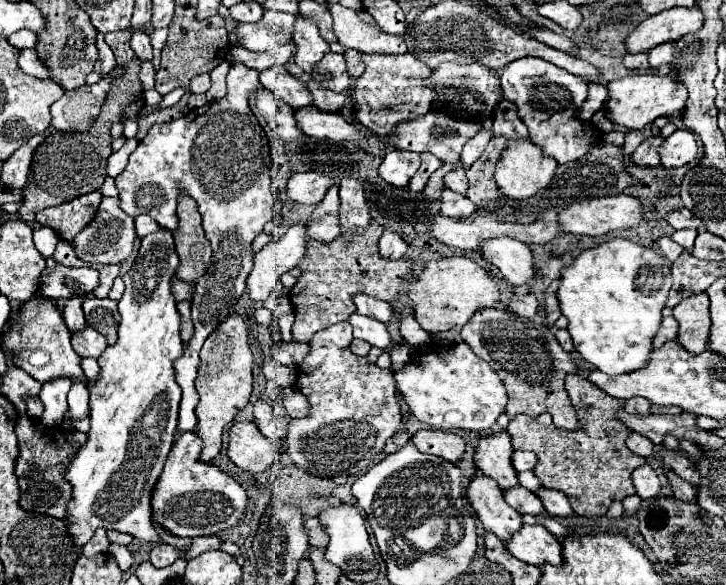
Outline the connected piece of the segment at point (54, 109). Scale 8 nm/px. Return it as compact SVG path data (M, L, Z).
M116 69L94 85L82 85L76 91L66 91L64 97L50 107L52 127L58 131L86 131L100 113L114 75L120 73L122 69Z

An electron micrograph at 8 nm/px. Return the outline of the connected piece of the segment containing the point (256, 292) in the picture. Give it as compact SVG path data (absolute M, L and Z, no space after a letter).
M294 225L284 237L270 241L254 255L254 267L246 279L246 291L252 301L266 301L274 289L280 289L280 277L296 267L306 253L306 225Z

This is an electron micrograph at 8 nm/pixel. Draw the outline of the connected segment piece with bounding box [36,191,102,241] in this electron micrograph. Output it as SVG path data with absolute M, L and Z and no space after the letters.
M100 191L80 195L78 199L72 199L58 207L48 207L48 209L36 213L36 221L54 229L60 239L72 241L74 235L78 231L82 231L82 227L88 221L94 219L100 199L102 199Z

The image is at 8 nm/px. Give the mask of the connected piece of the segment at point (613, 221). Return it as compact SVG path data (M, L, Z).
M610 195L610 197L596 197L588 201L576 201L568 207L564 207L558 213L558 225L564 233L574 233L574 235L604 235L614 229L630 229L636 227L642 221L642 203L636 197L630 195Z

